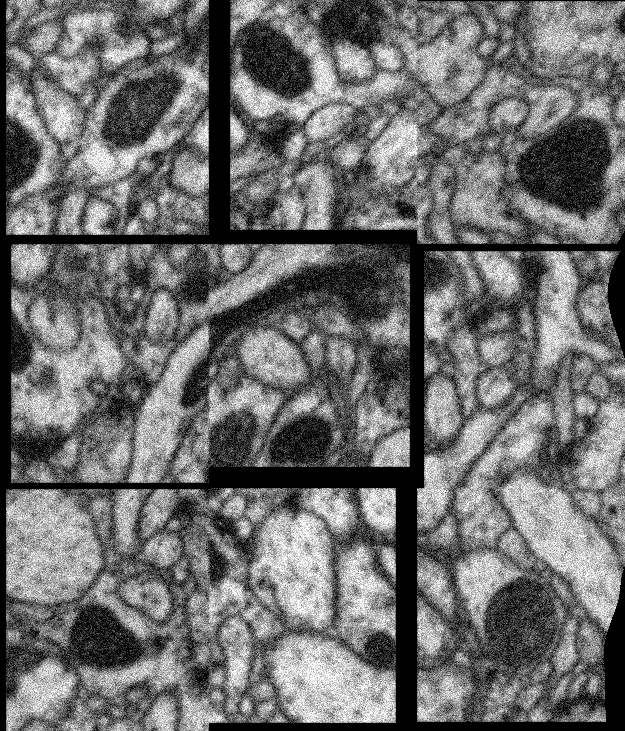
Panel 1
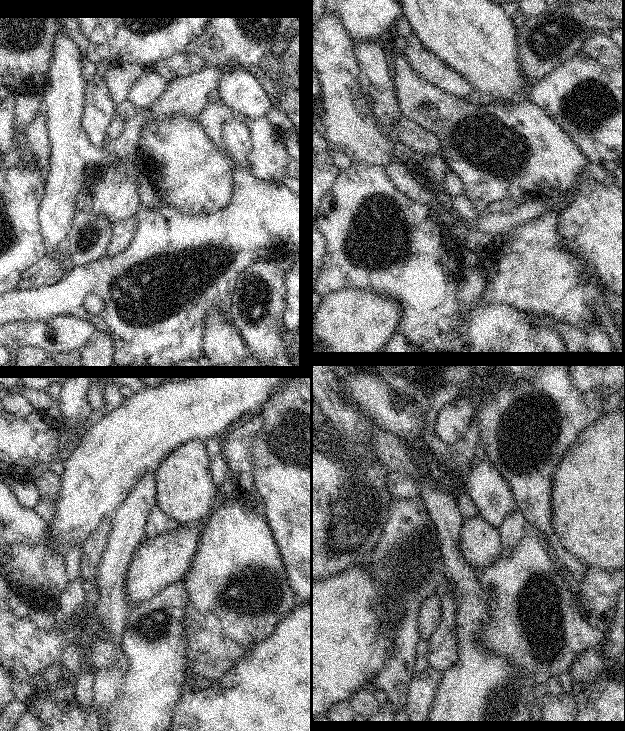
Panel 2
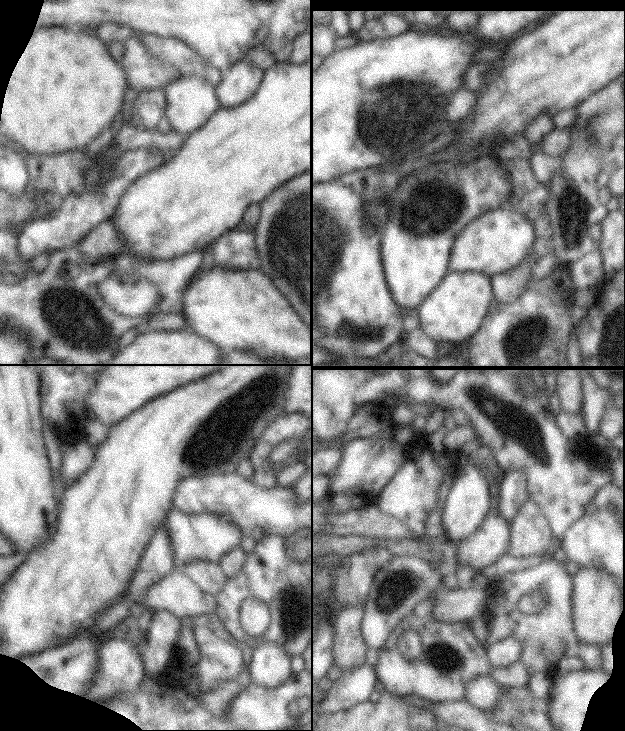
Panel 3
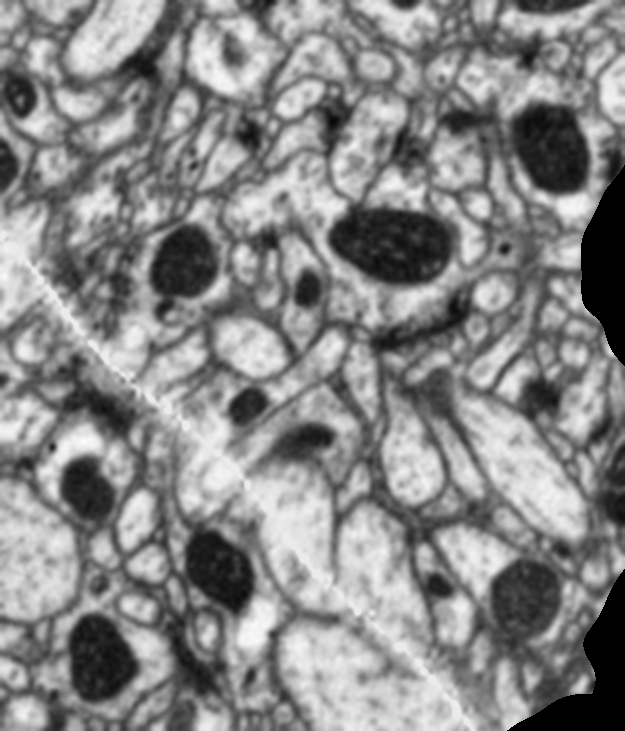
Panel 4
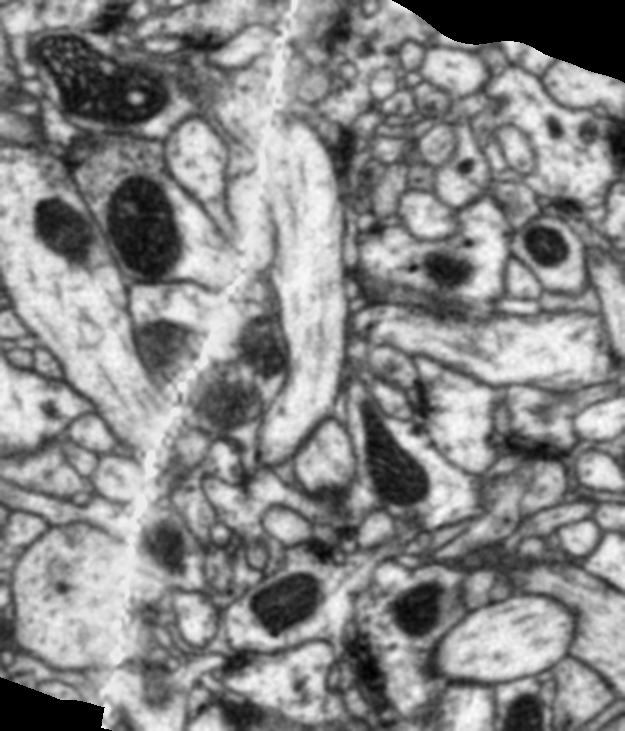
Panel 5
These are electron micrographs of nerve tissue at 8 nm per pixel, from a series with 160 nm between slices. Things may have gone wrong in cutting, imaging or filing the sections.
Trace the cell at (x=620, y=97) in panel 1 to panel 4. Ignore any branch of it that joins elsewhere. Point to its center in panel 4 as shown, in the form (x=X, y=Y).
(x=596, y=57)

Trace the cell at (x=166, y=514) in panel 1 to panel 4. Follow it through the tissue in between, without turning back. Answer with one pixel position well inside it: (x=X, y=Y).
(x=141, y=515)

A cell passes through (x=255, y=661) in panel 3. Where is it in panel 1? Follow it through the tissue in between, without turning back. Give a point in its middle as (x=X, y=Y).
(x=331, y=119)

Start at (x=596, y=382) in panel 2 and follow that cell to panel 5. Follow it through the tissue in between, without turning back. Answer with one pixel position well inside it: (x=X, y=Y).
(x=195, y=616)

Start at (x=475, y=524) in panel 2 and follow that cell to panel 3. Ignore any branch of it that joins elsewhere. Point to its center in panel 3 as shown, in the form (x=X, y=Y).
(x=239, y=82)

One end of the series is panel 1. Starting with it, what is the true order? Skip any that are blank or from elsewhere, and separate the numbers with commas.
1, 4, 2, 5, 3

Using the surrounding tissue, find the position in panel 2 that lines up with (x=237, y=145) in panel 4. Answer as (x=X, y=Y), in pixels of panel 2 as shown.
(x=328, y=122)

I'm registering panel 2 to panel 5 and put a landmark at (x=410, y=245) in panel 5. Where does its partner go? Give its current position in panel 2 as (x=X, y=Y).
(x=131, y=332)

